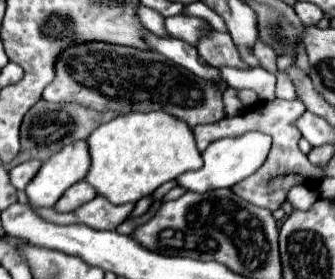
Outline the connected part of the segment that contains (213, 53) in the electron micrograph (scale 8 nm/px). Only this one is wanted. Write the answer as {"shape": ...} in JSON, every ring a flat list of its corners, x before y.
{"shape":[[208,25,208,33,200,37,198,45,196,45,200,57,212,65,212,67,224,67,224,65,230,65,230,67,246,67,238,55,238,49,236,45,232,43,230,35,226,33,220,33,216,31,214,27]]}

